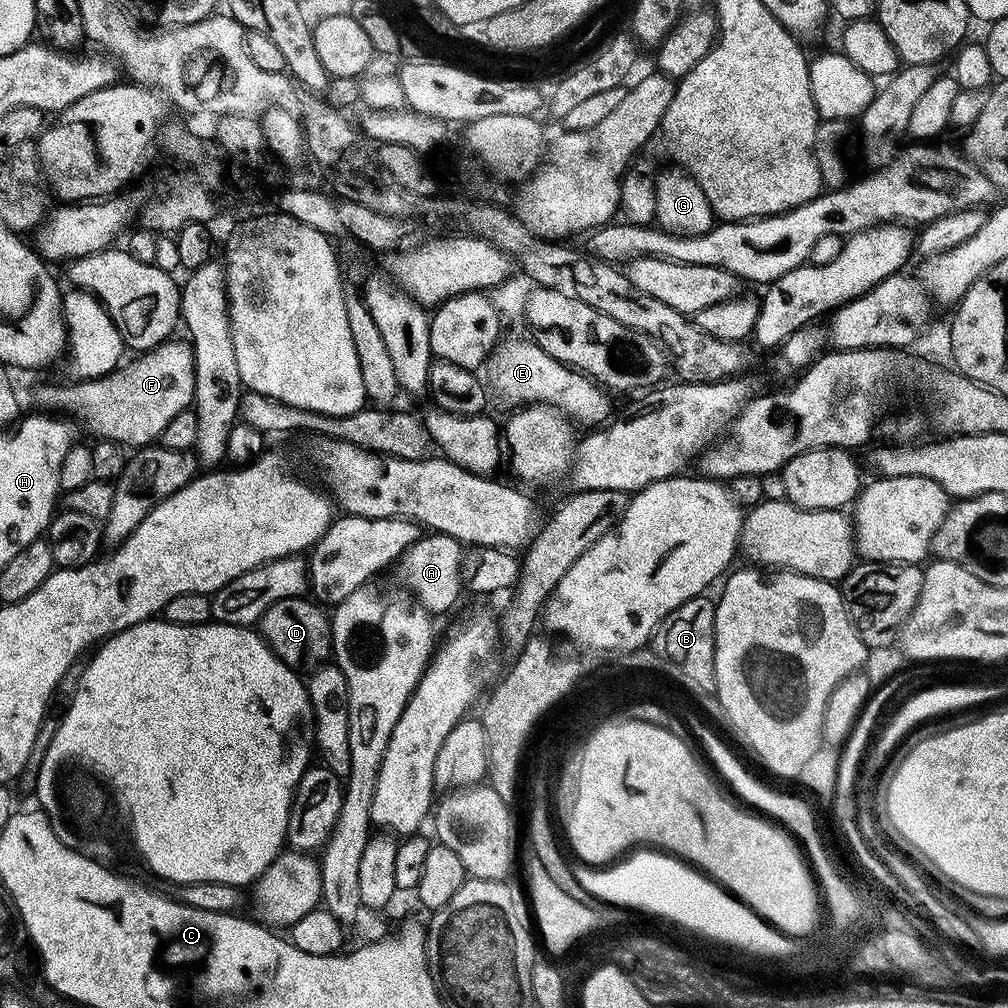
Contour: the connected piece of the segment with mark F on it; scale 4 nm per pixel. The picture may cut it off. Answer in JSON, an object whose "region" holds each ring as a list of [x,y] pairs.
{"region":[[[169,338],[149,352],[137,355],[133,364],[125,363],[111,375],[72,384],[42,385],[40,404],[44,408],[41,409],[63,414],[73,421],[81,420],[86,431],[116,444],[147,446],[159,441],[166,426],[178,414],[189,411],[195,398],[193,347],[187,339],[176,339]]]}

